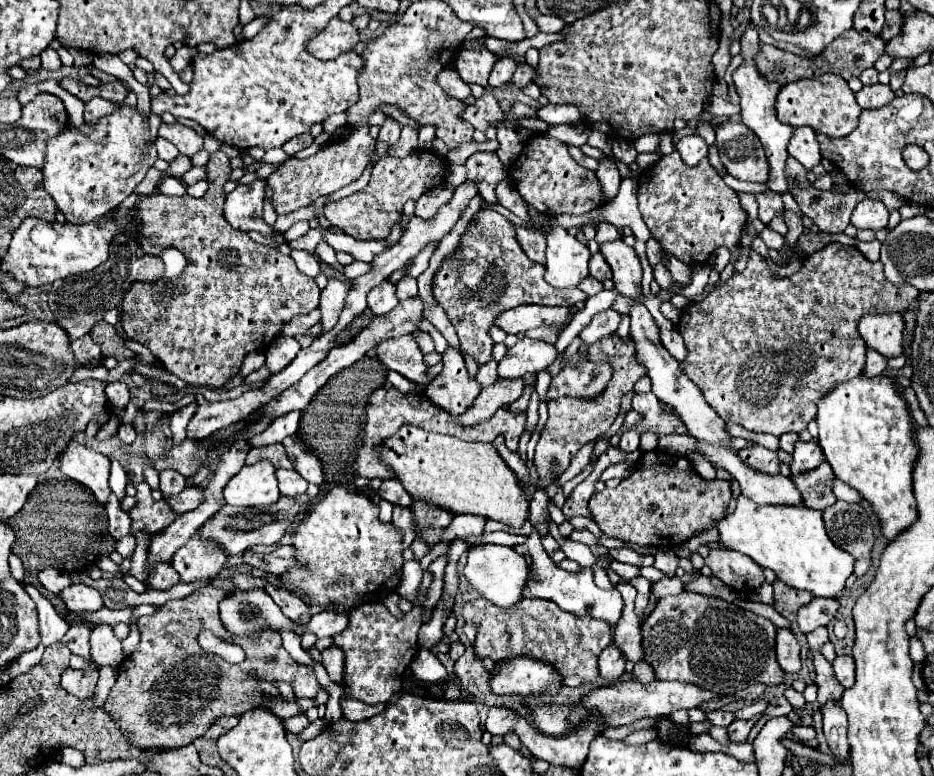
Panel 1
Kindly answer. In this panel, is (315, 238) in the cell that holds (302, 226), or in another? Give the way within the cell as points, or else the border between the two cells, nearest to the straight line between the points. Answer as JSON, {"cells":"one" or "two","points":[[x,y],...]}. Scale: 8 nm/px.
{"cells":"two","points":[[288,243],[290,243],[290,241],[295,241],[300,237],[303,237],[311,229]]}

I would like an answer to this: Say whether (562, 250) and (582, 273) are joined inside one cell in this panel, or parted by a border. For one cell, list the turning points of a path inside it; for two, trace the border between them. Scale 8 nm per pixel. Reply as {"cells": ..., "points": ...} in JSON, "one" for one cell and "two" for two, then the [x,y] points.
{"cells":"one","points":[[583,272]]}

